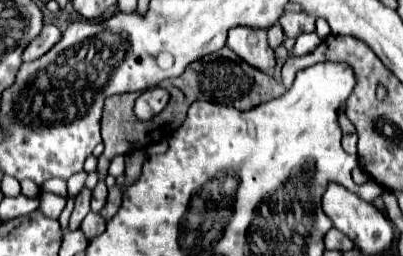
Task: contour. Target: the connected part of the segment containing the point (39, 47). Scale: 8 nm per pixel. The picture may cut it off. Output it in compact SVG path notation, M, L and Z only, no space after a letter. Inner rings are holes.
M45 25L41 35L23 51L23 61L35 61L39 57L43 57L43 53L47 53L49 49L53 49L57 45L61 37L61 31L55 25Z

